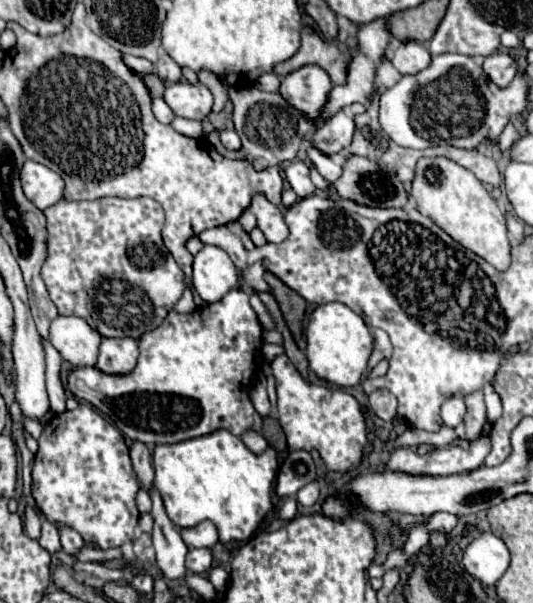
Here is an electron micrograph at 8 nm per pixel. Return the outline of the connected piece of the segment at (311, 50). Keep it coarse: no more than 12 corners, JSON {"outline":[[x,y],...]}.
{"outline":[[302,29],[298,53],[278,63],[284,77],[304,65],[318,65],[334,85],[346,81],[346,59],[338,47]]}

